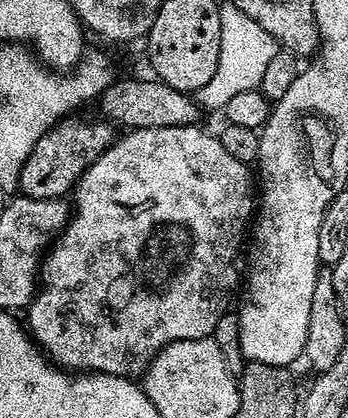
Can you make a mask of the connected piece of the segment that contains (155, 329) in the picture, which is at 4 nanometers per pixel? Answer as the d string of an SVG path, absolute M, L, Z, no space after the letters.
M199 124L175 125L125 132L125 137L117 136L111 147L98 155L96 162L77 181L74 190L74 212L69 216L64 232L51 242L50 248L45 252L40 263L36 296L26 306L26 328L32 334L32 340L44 350L48 360L59 368L82 373L109 373L136 379L146 372L152 360L170 343L213 336L218 321L224 313L229 312L231 305L228 304L232 301L232 292L235 291L236 284L238 289L242 281L241 270L240 273L236 270L240 244L243 241L245 244L246 234L254 217L252 177L248 174L249 166L234 159L234 155L230 155L230 151L222 147L219 136L212 134L211 137L206 130L200 128Z

